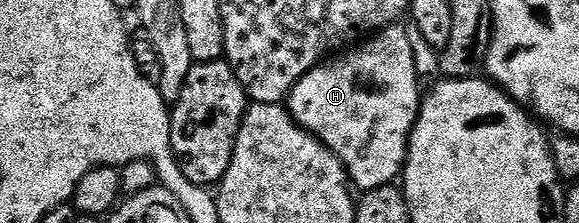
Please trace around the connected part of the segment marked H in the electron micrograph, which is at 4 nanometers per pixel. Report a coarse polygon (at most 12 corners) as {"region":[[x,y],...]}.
{"region":[[399,23],[286,101],[364,192],[392,184],[420,113]]}

